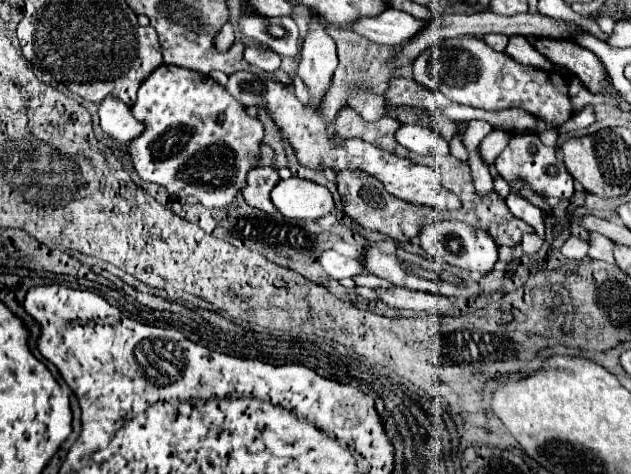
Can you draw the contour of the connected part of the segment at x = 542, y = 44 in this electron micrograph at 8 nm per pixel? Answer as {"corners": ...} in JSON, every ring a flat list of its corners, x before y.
{"corners":[[544,36,530,38,530,42,552,64,556,64,560,68,568,68,572,74,576,74,590,92,602,92,602,90,612,88,612,84,606,82,608,74,602,68,602,62,590,50,586,50,570,40,550,40]]}

